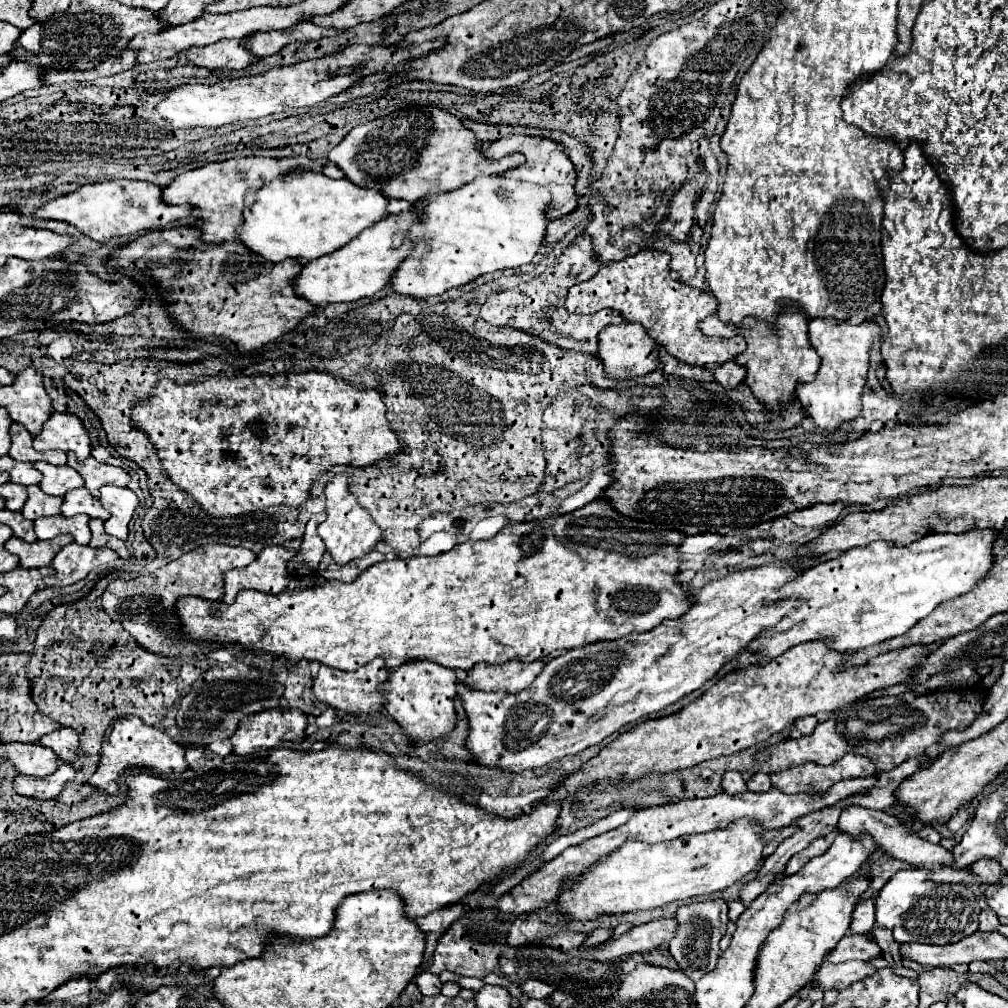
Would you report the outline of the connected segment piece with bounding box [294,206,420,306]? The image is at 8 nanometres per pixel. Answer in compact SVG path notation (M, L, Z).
M412 206L406 212L400 212L396 216L388 216L370 228L366 228L362 234L358 234L354 240L350 240L346 246L338 248L332 254L320 256L316 260L310 260L302 266L300 276L294 280L294 292L296 296L308 300L314 306L326 306L336 302L354 302L360 298L372 298L376 292L380 292L398 268L398 264L410 254L410 240L404 240L400 248L392 246L392 234L398 230L410 230L410 224L414 224L418 216L418 208Z

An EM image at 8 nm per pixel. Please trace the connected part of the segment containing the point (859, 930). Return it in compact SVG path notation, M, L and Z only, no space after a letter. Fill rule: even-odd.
M874 900L870 904L856 904L852 912L850 934L868 934L874 926Z

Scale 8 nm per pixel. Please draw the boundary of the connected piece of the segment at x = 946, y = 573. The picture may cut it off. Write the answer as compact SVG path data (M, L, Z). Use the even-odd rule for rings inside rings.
M990 530L968 534L936 532L904 548L872 542L864 548L846 550L834 560L804 570L796 580L768 596L772 602L796 598L802 604L790 610L774 628L758 634L750 648L760 654L760 664L768 664L788 648L810 640L824 640L830 650L846 654L900 636L938 604L962 596L986 576L992 564L994 536L996 532Z

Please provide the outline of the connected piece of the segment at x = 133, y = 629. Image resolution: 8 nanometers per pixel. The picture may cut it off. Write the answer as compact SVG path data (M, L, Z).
M204 544L188 554L182 554L152 574L144 574L134 580L112 580L102 594L102 606L112 620L122 622L124 630L128 630L144 650L168 658L196 656L208 644L196 644L182 638L178 616L174 614L176 600L182 596L221 600L224 596L224 572L232 568L244 568L254 558L256 554L242 546Z

